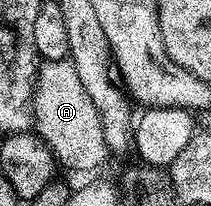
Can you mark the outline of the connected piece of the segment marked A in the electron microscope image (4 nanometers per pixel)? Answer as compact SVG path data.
M68 59L44 63L39 68L31 112L35 132L51 149L61 168L90 171L98 168L110 154L100 114L94 109L94 101L90 101L82 81L78 81L74 65Z

